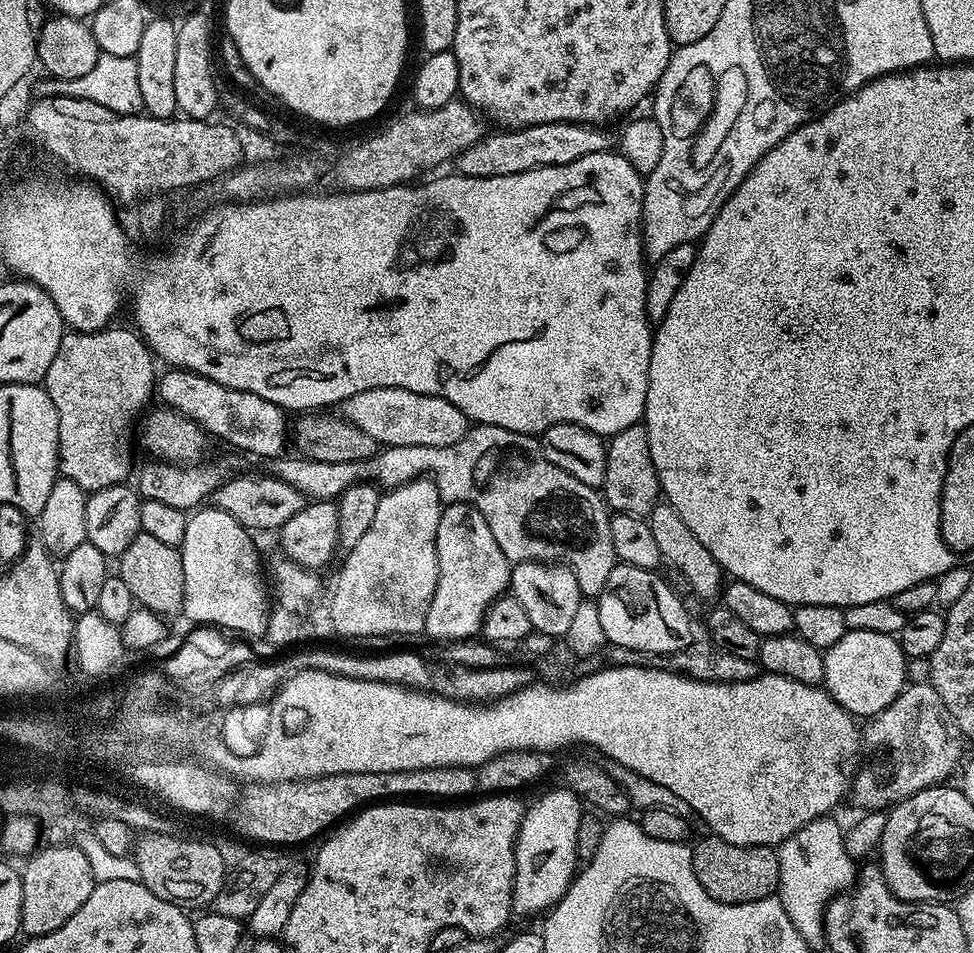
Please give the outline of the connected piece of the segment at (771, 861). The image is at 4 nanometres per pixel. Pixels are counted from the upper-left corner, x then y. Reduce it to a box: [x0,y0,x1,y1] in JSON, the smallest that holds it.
[691,835,780,904]

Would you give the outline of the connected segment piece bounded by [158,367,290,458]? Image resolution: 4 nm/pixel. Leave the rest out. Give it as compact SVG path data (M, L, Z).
M169 367L167 371L158 380L158 396L164 399L161 401L167 407L201 424L211 437L226 440L252 456L276 458L283 453L280 451L284 443L288 444L290 440L290 420L288 422L284 417L287 416L285 409L274 402L266 402L266 398L258 398L258 394L222 386L202 374L188 372L185 368Z

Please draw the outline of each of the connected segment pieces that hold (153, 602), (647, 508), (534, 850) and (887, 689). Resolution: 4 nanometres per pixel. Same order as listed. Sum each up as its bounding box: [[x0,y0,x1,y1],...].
[[118,532,184,618],[602,423,661,517],[512,786,582,917],[823,630,906,718]]

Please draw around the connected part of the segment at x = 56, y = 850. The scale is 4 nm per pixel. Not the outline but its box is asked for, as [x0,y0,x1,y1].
[20,842,98,936]

